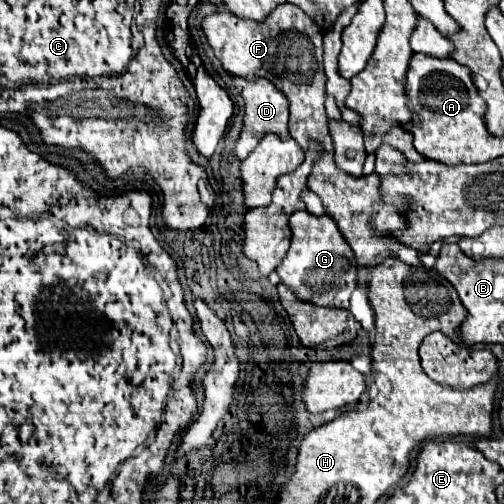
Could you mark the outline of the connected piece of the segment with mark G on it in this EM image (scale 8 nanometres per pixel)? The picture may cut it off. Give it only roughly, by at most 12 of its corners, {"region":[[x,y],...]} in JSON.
{"region":[[290,215],[280,279],[348,309],[358,265],[328,215]]}

